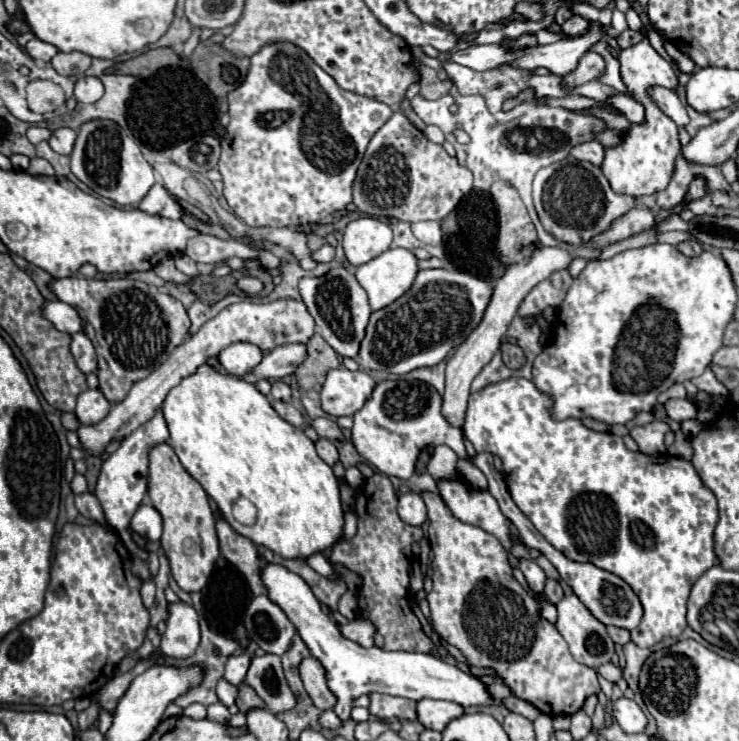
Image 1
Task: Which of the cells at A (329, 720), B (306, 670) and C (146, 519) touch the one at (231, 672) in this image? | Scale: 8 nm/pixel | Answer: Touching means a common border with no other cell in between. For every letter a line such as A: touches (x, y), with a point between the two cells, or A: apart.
A: apart
B: apart
C: apart

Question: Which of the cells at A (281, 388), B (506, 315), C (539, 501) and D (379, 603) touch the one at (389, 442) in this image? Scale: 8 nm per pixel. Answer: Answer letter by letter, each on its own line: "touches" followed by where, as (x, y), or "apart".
A: apart
B: touches (444, 417)
C: touches (464, 436)
D: touches (383, 473)

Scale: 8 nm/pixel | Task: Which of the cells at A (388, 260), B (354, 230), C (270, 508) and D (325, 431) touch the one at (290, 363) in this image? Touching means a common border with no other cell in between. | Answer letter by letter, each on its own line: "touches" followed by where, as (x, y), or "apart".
A: apart
B: apart
C: touches (246, 381)
D: apart

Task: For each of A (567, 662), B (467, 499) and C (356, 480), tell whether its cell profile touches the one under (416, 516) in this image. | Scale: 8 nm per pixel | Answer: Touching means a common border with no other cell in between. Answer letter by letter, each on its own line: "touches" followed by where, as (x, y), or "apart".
A: touches (424, 505)
B: apart
C: apart

